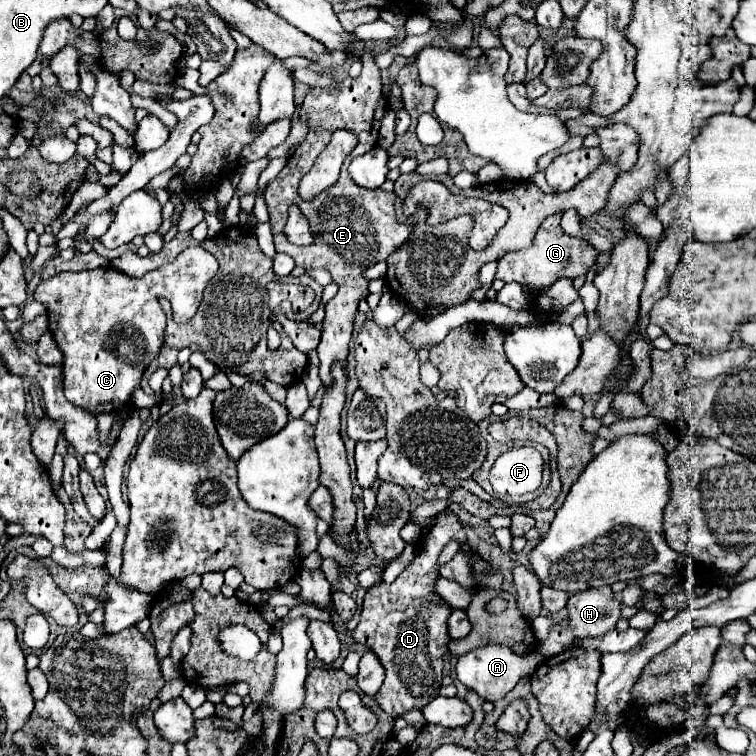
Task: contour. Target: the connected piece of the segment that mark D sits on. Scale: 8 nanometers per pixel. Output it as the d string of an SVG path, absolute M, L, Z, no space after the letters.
M455 513L441 515L439 521L423 533L417 545L417 557L393 583L379 583L367 589L361 621L351 633L357 643L363 643L379 657L387 671L385 683L375 699L379 707L393 719L413 709L421 711L439 695L441 689L443 655L447 653L449 643L447 619L451 615L451 607L443 603L439 595L435 595L435 579L439 577L435 563L451 539L457 539L461 545L467 543L465 531Z

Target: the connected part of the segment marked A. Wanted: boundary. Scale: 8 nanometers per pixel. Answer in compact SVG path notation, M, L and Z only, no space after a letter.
M485 645L481 649L475 649L463 657L459 657L457 661L457 677L459 681L467 687L473 689L477 695L481 695L483 699L495 703L499 699L503 699L521 677L529 677L535 673L535 669L541 665L543 657L533 651L527 655L515 655L509 647L505 645Z

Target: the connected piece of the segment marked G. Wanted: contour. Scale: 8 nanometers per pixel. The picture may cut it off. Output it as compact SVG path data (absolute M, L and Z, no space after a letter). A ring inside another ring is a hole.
M555 213L553 217L547 217L545 223L539 227L539 231L533 237L533 245L521 251L511 251L499 259L499 269L497 269L497 279L503 283L521 283L521 285L531 285L533 289L547 289L551 283L555 283L559 277L569 277L575 279L579 275L585 275L589 267L595 263L597 253L595 249L573 235L567 235L559 221L563 213ZM519 279L529 279L529 281L519 281Z

